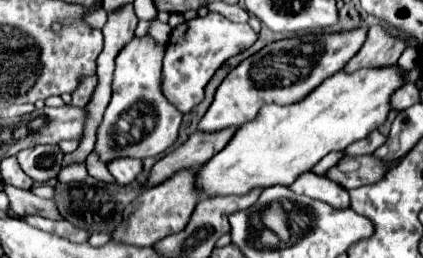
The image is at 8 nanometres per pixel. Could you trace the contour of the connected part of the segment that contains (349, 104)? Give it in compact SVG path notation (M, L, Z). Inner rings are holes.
M398 64L380 68L380 70L362 68L354 74L338 72L338 74L330 76L326 82L322 82L322 86L318 86L318 90L310 92L304 100L300 100L296 104L264 106L256 120L252 120L246 126L242 126L240 130L236 130L232 140L218 154L214 154L204 166L198 168L196 190L202 196L212 198L212 196L232 196L232 194L244 196L250 190L256 190L256 188L266 190L276 184L290 186L302 172L312 170L314 164L320 162L320 158L324 158L328 152L344 150L352 142L366 138L374 128L380 128L390 112L390 94L396 88L400 88L402 84L404 84L402 68Z

